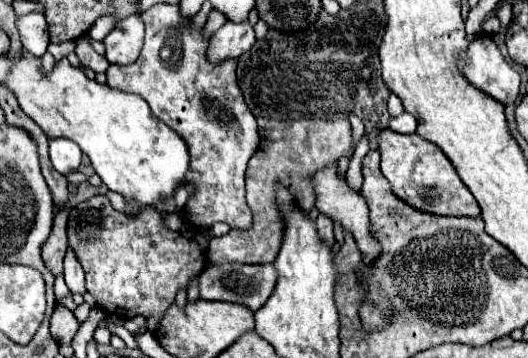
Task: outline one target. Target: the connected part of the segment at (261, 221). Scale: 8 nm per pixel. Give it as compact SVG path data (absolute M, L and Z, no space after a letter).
M256 118L258 120L258 132L260 132L260 148L248 162L246 172L246 200L254 216L254 224L250 230L230 230L226 236L212 238L208 256L212 264L224 264L224 262L238 262L238 264L266 264L272 262L278 254L278 246L282 244L282 214L278 214L276 198L274 198L274 182L286 182L286 188L294 198L298 200L298 206L307 213L310 213L315 204L315 194L310 184L310 174L322 168L324 164L330 164L334 160L340 160L344 152L348 152L352 142L350 122L344 118L338 120L272 120L272 118Z

